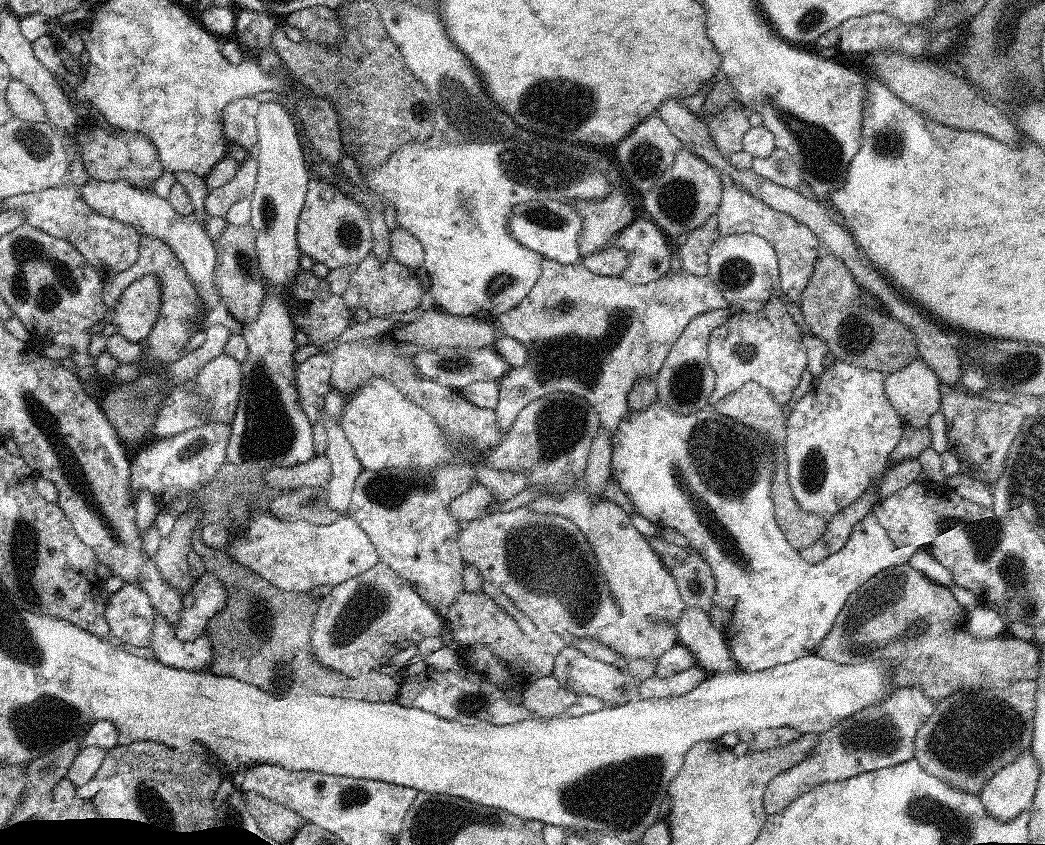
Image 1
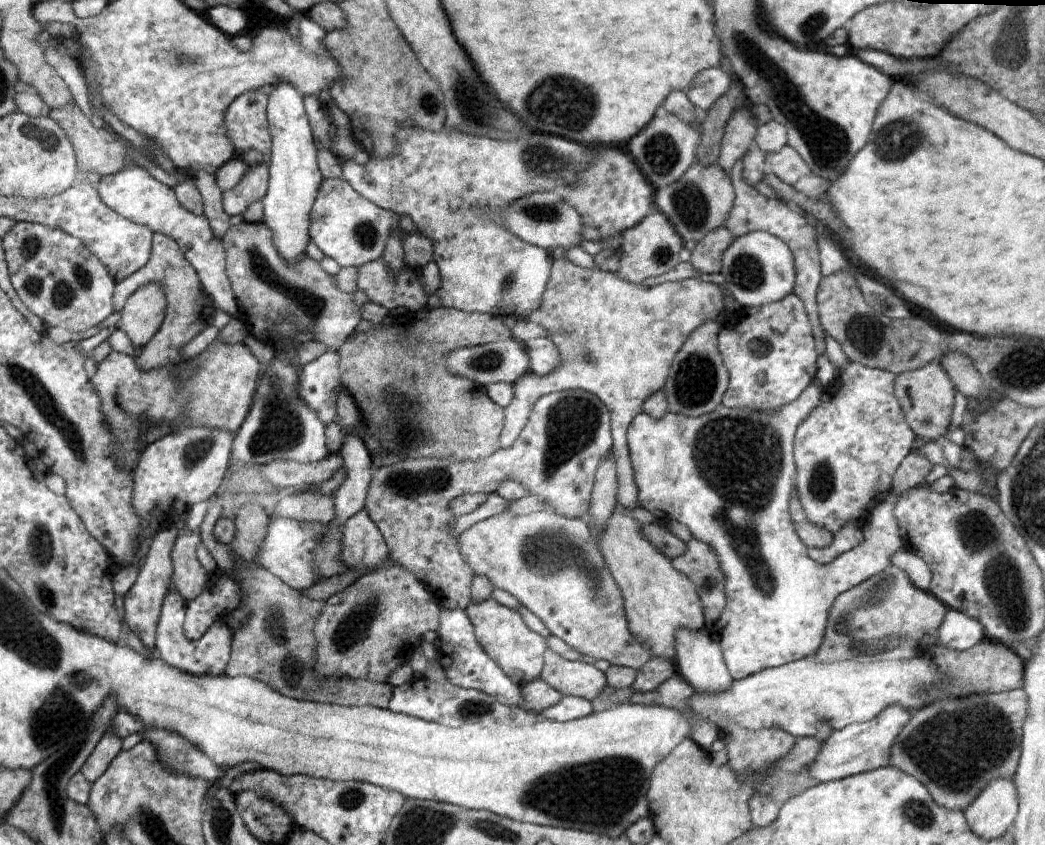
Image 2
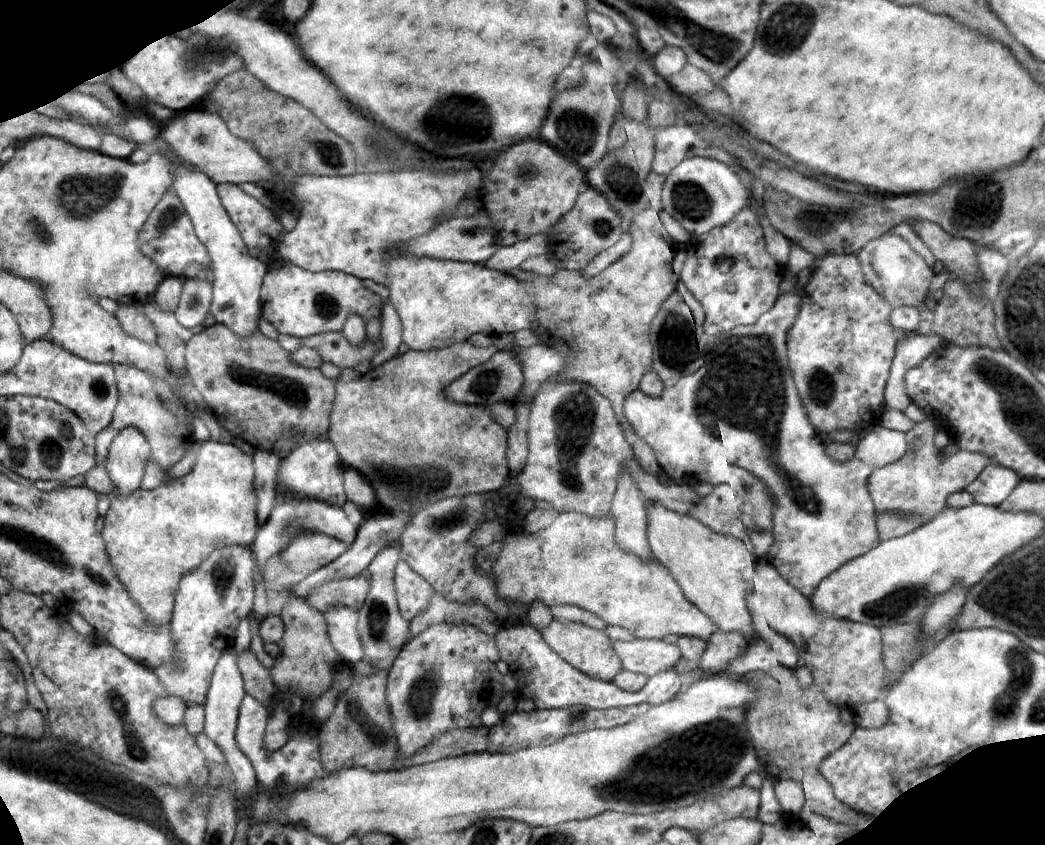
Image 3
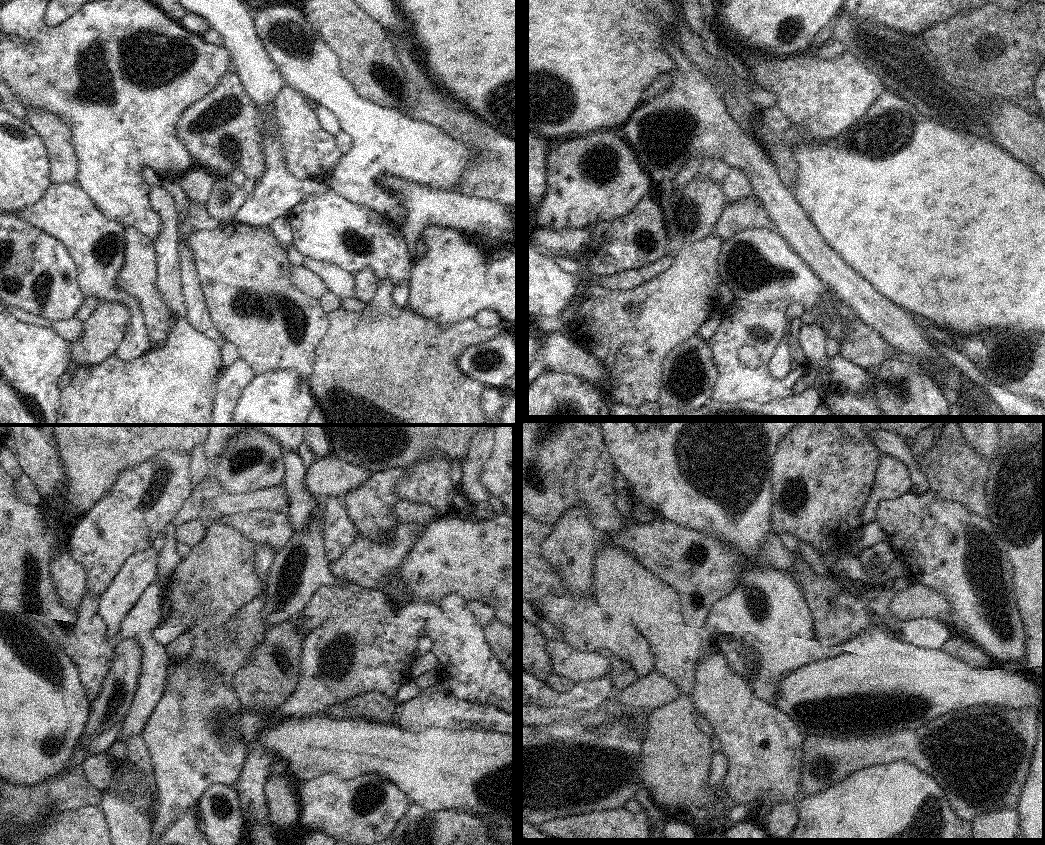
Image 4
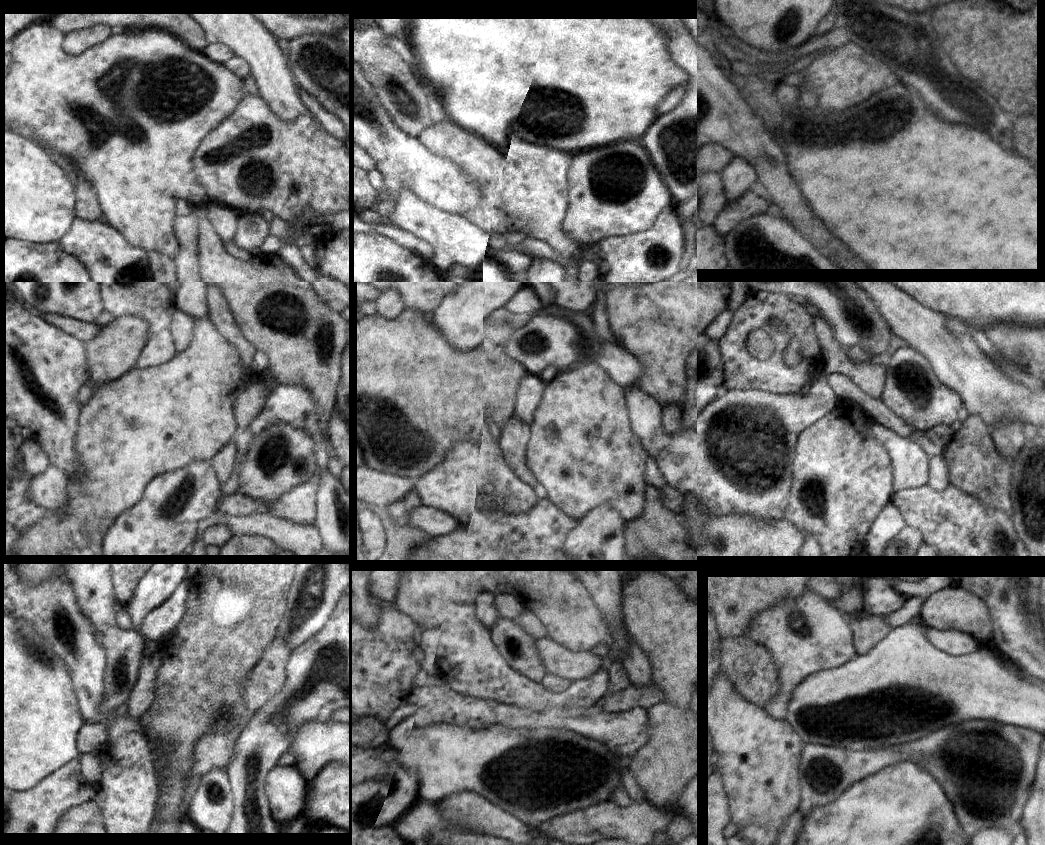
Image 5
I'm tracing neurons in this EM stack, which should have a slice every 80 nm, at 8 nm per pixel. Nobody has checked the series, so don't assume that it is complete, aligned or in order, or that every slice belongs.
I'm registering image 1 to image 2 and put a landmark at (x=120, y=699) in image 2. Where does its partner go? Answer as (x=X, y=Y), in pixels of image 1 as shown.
(x=108, y=703)

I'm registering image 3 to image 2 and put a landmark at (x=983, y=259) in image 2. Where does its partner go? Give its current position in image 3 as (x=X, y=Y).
(x=906, y=113)

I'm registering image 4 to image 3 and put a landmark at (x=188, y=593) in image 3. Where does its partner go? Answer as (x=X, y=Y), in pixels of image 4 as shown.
(x=126, y=473)

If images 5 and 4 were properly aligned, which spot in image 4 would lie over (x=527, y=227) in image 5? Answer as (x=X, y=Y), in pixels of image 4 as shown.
(x=496, y=221)

